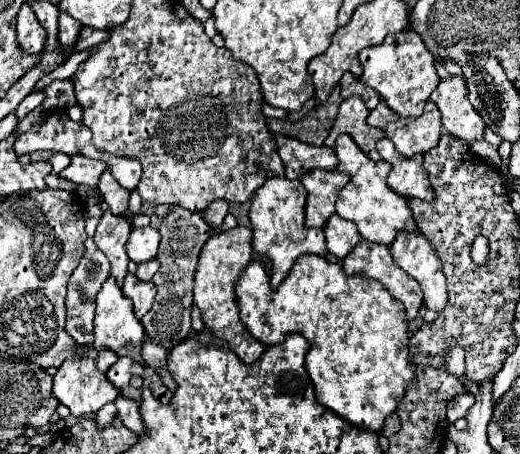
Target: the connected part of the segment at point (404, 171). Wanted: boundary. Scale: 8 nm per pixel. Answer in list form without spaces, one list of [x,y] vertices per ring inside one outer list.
[[[382,137],[376,143],[378,153],[382,155],[382,159],[386,159],[388,163],[392,163],[392,171],[388,175],[388,185],[402,197],[412,199],[424,199],[424,201],[432,201],[434,199],[434,187],[428,181],[428,175],[422,167],[424,159],[422,155],[416,155],[412,159],[402,157],[396,149],[394,143],[388,137]]]

